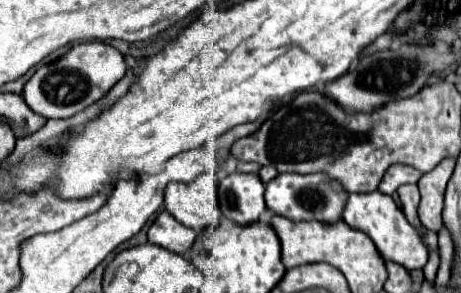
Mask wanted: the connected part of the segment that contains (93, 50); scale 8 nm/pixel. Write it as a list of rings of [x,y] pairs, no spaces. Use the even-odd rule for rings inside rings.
[[[103,42],[75,44],[57,62],[41,66],[25,84],[23,98],[29,108],[45,118],[69,118],[101,100],[127,72],[123,54]]]

